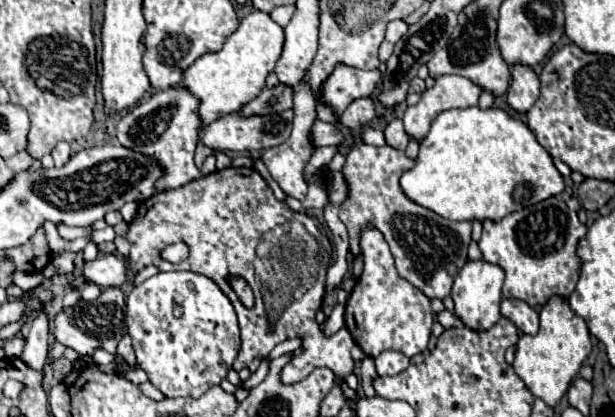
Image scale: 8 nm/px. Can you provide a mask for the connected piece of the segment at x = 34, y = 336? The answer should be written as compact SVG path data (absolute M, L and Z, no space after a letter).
M40 314L34 318L32 328L26 336L26 348L22 354L22 362L26 362L26 366L30 366L32 370L38 370L42 374L44 374L46 356L48 356L48 336L50 336L48 318L46 318L46 314Z

